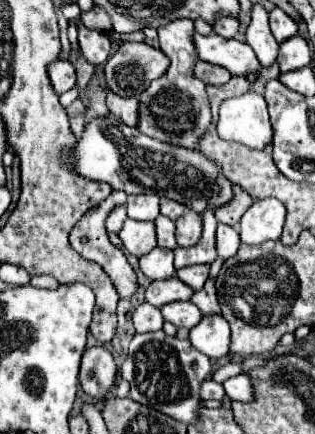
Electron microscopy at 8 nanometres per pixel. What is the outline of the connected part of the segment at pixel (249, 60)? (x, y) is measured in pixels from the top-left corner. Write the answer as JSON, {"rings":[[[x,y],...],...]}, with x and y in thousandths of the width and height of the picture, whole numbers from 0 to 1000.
{"rings":[[[622,76],[616,81],[616,104],[622,104],[629,131],[641,141],[717,154],[730,164],[730,173],[743,173],[743,177],[775,173],[775,182],[806,177],[794,187],[825,182],[832,150],[813,136],[794,104],[762,99],[749,90],[711,90],[686,76],[667,76],[660,85],[641,85],[641,81]]]}

